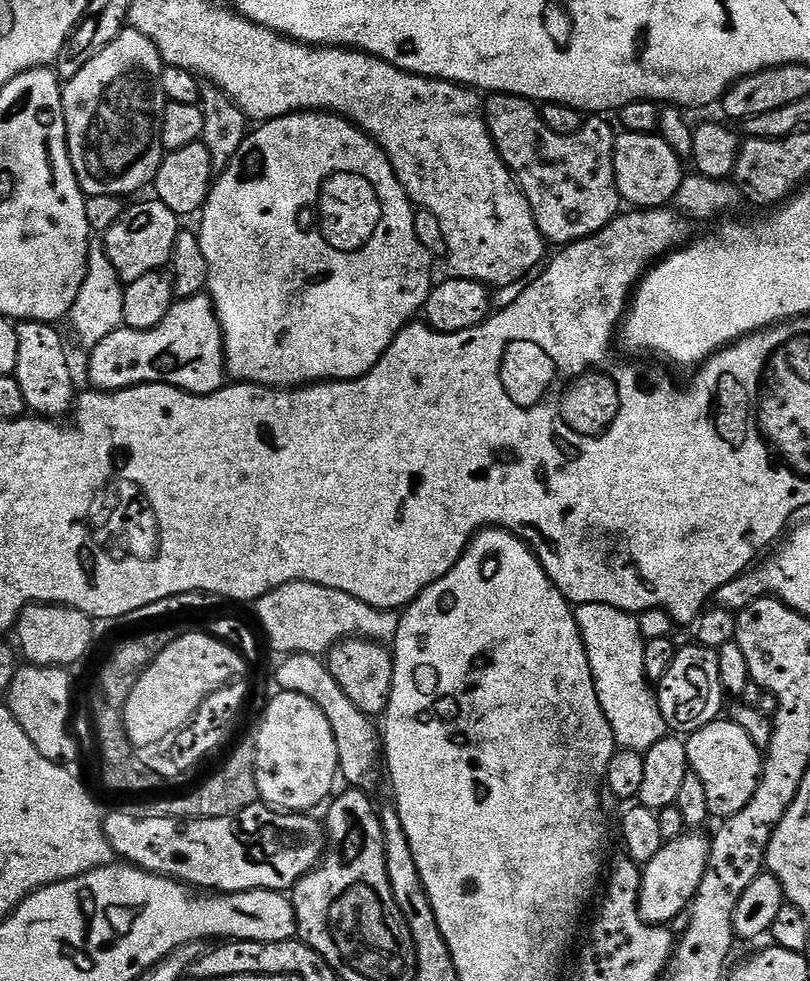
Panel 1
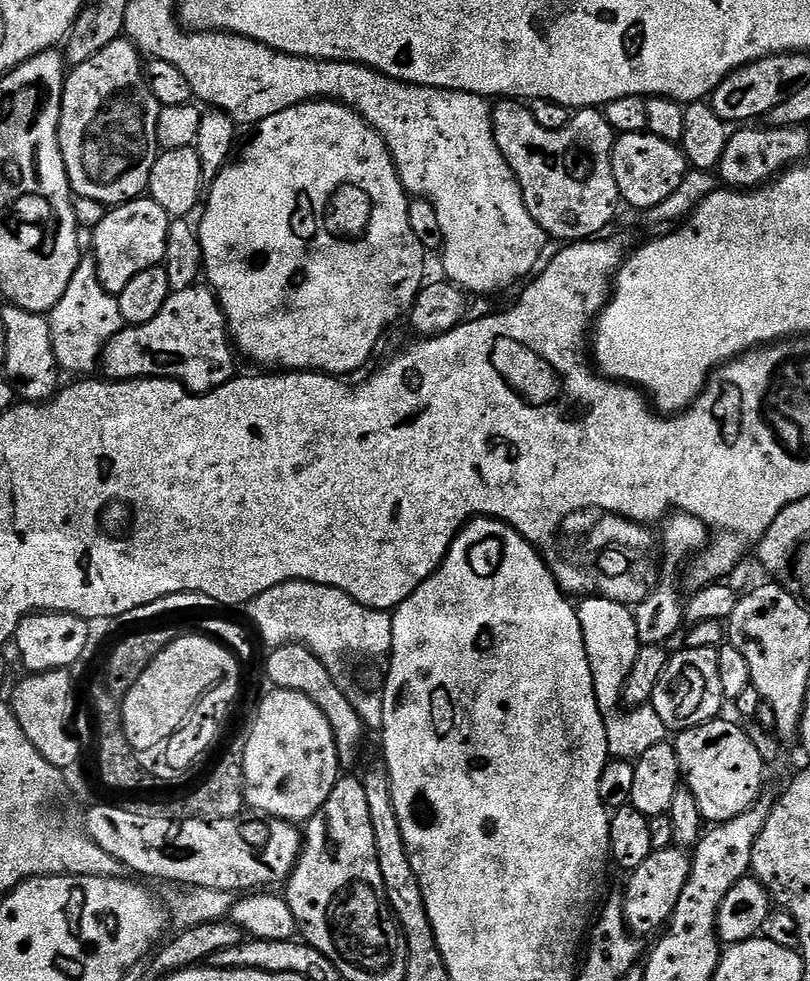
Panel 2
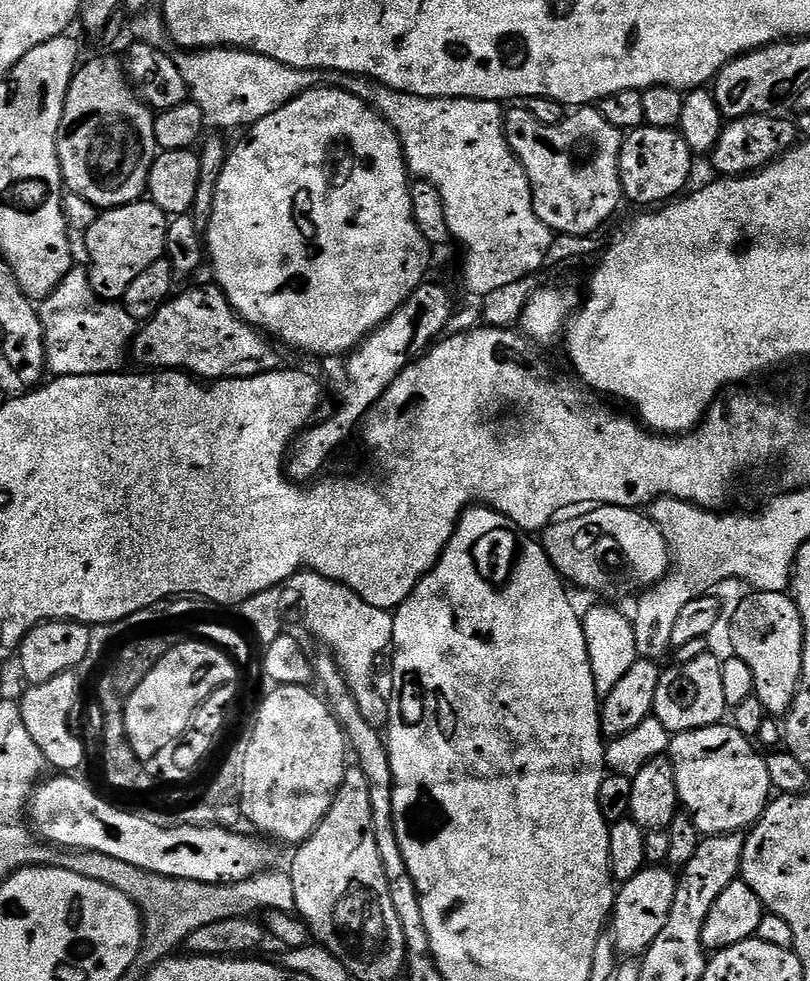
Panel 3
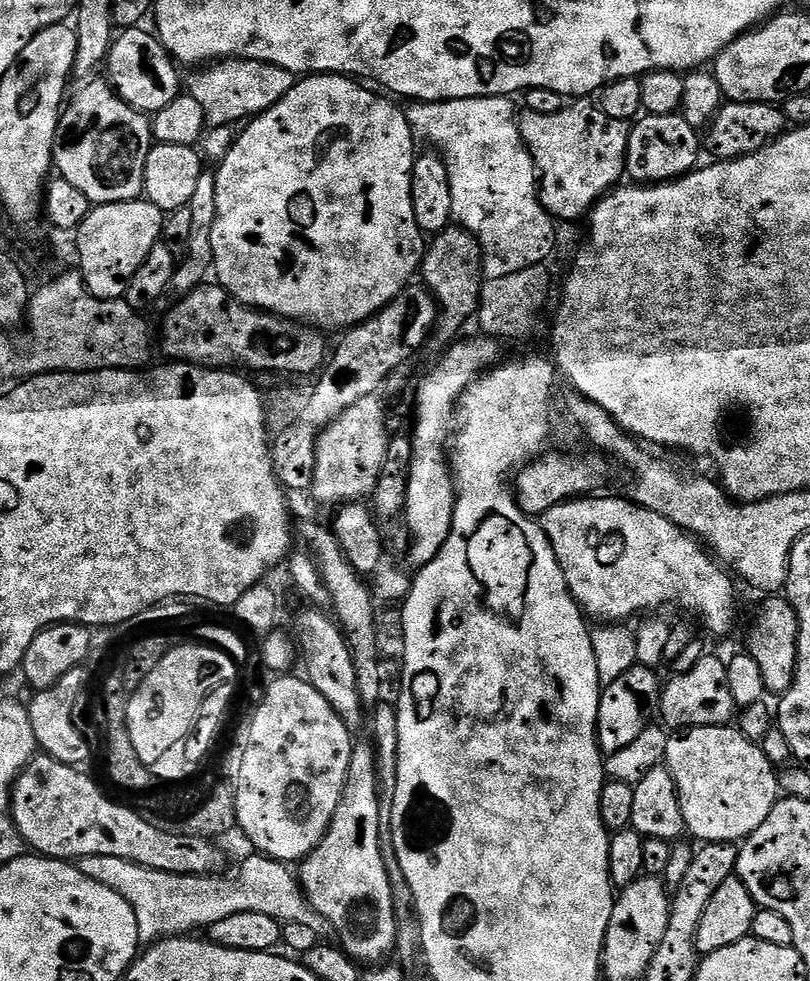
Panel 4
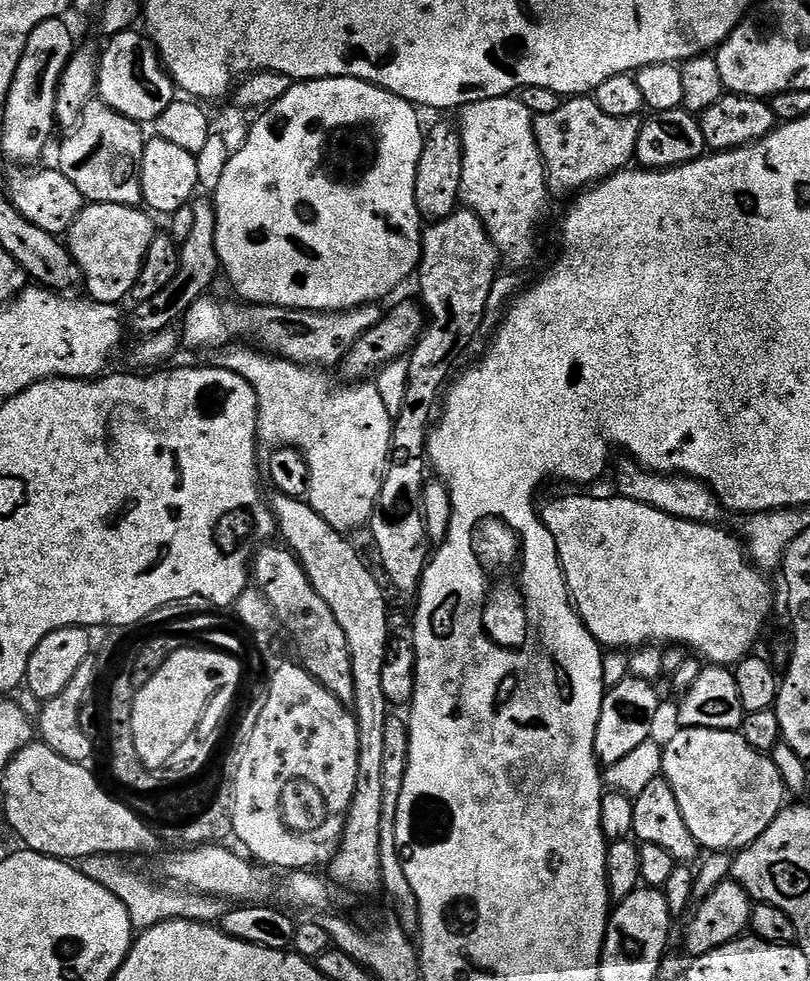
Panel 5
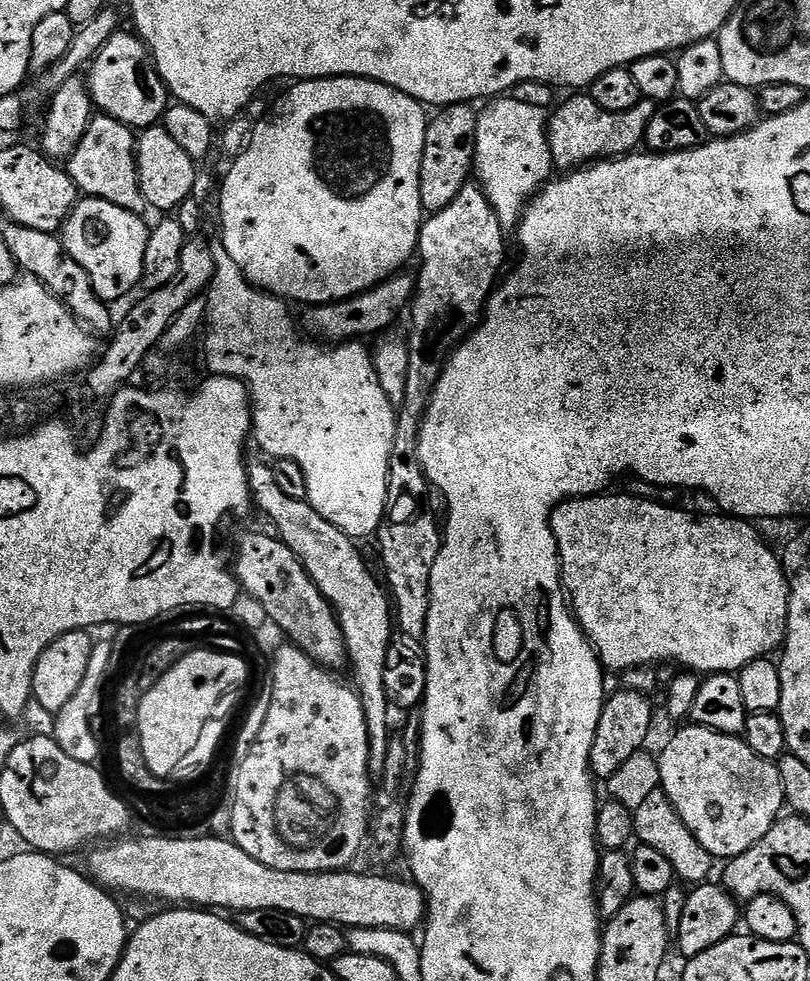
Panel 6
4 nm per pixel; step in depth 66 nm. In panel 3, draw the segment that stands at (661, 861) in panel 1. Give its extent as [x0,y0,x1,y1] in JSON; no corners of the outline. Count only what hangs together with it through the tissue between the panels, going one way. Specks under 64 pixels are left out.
[610,866,678,957]

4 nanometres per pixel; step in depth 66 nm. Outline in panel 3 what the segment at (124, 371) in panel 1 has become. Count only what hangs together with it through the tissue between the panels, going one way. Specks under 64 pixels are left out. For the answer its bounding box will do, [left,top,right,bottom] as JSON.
[130,282,285,382]

